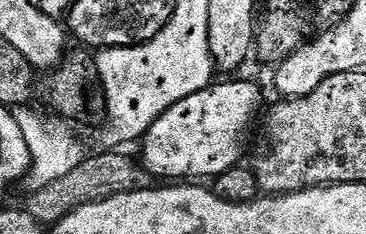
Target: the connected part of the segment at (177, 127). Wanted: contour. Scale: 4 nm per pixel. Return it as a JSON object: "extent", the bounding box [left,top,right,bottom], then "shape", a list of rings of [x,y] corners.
{"extent":[142,81,262,181],"shape":[[[250,81],[217,83],[178,101],[143,135],[142,163],[152,175],[168,177],[170,181],[182,181],[184,177],[215,179],[243,160],[244,143],[260,107],[262,93]]]}

